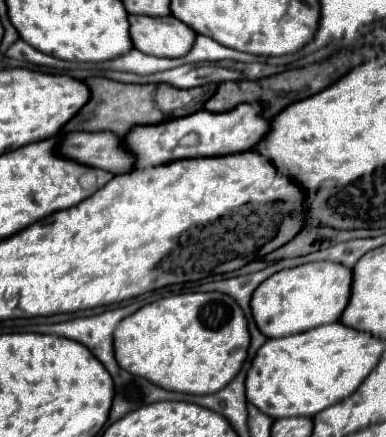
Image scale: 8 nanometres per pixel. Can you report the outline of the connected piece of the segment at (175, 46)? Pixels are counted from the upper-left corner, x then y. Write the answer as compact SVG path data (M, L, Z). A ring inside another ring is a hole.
M129 16L129 34L133 48L161 58L185 56L195 40L195 32L175 16Z

